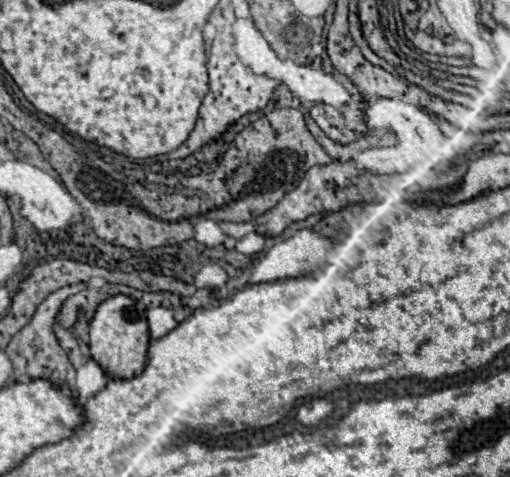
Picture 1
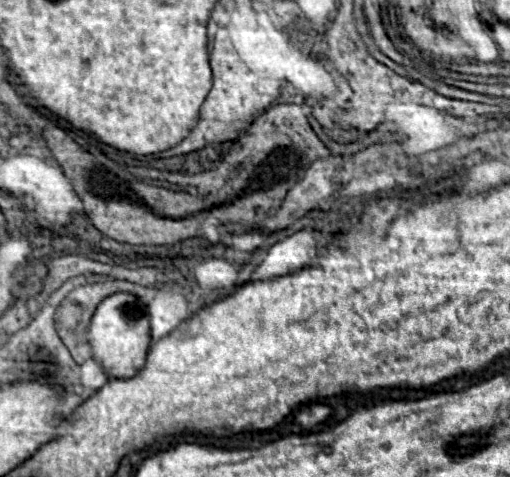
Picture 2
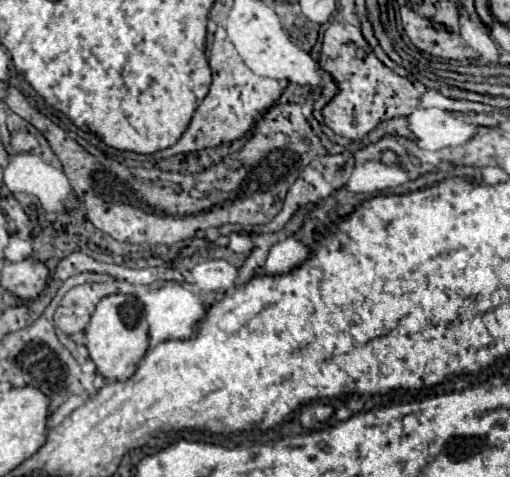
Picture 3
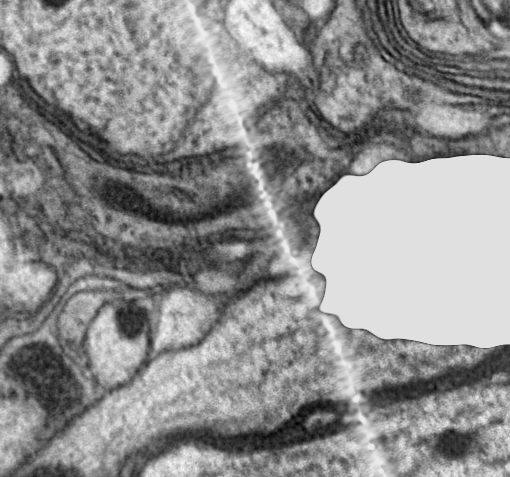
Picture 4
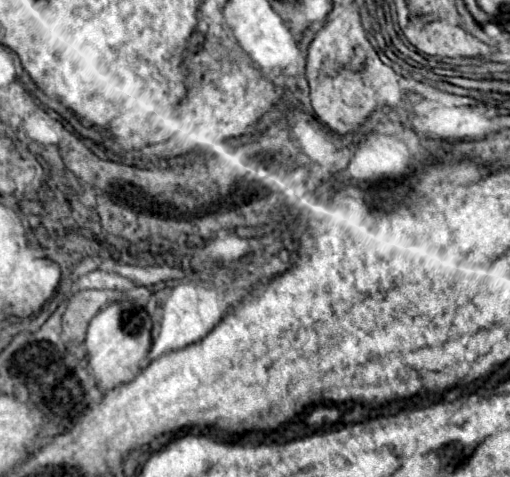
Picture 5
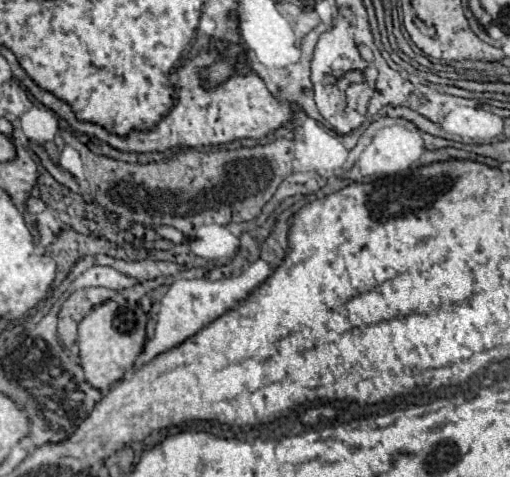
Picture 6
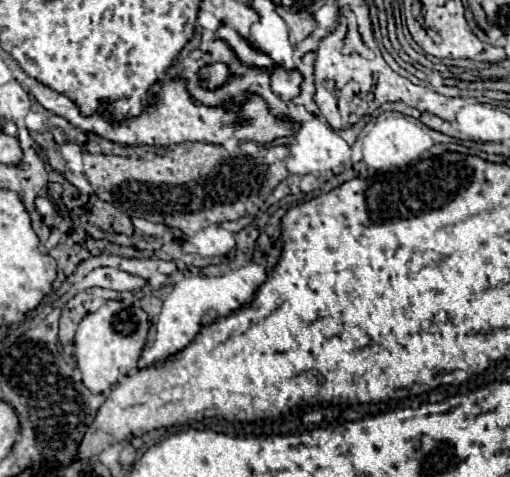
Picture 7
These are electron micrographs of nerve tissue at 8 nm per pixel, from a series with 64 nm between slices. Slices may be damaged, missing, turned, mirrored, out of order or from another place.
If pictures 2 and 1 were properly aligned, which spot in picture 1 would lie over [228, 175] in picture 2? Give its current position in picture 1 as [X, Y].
[225, 178]

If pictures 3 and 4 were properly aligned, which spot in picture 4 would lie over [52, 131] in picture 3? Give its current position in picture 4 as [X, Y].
[54, 137]

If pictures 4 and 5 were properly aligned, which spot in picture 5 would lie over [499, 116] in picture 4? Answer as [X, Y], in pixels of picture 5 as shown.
[496, 119]

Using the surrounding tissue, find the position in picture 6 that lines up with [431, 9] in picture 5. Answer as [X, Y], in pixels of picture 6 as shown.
[436, 12]

